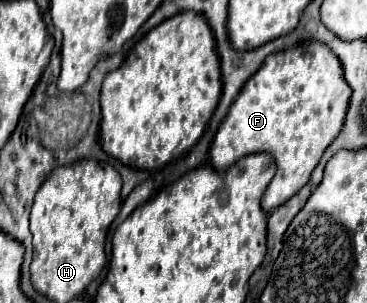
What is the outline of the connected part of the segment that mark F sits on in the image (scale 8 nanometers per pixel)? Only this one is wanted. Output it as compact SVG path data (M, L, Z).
M312 41L302 47L296 45L272 53L250 81L246 81L238 99L230 105L230 111L220 123L210 145L210 165L222 173L246 155L272 155L276 175L262 195L262 209L270 213L308 183L324 149L340 133L348 103L350 87L344 81L340 59L326 43Z

